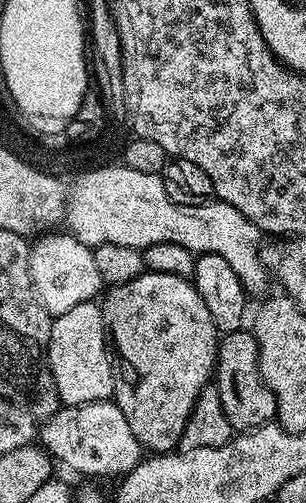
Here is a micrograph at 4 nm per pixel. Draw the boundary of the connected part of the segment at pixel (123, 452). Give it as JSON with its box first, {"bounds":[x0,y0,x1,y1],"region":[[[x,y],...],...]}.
{"bounds":[39,400,143,478],"region":[[[113,400],[62,405],[40,428],[39,442],[58,463],[61,461],[73,471],[89,476],[115,476],[114,478],[124,476],[130,473],[143,458],[142,444],[137,442],[129,422],[125,419],[125,414],[121,413]]]}

